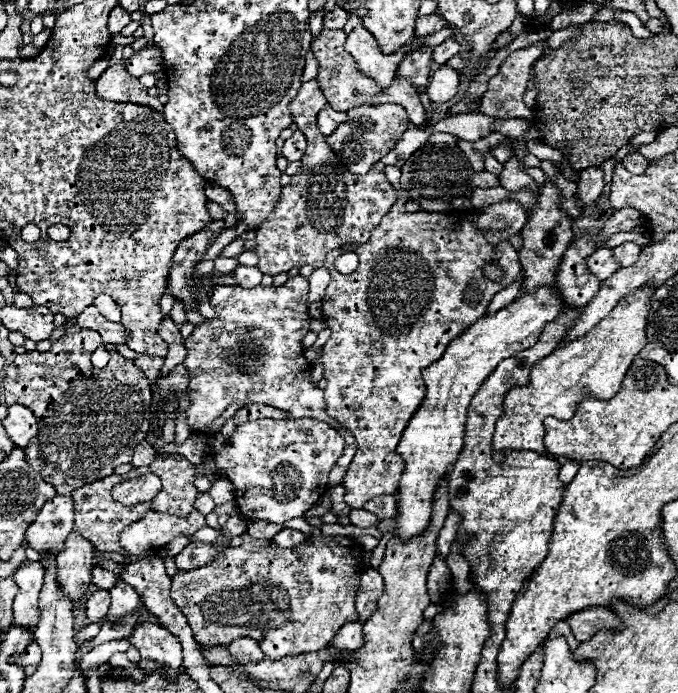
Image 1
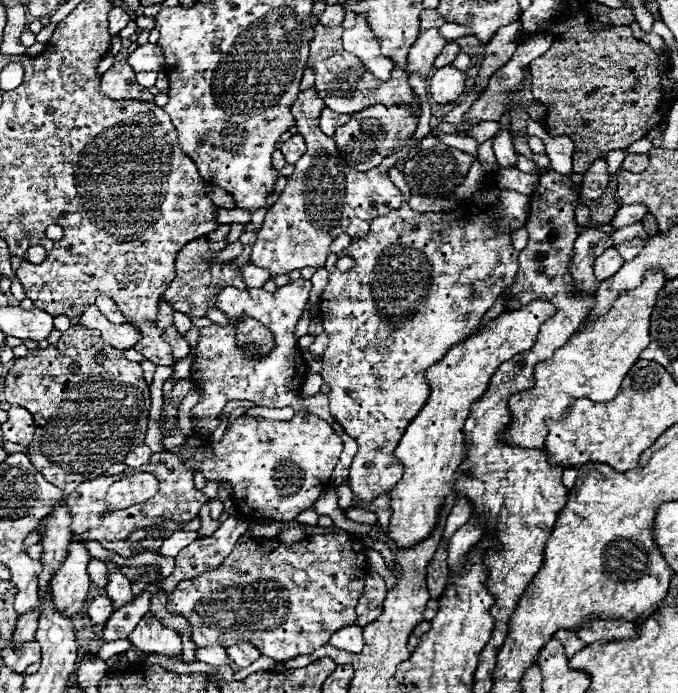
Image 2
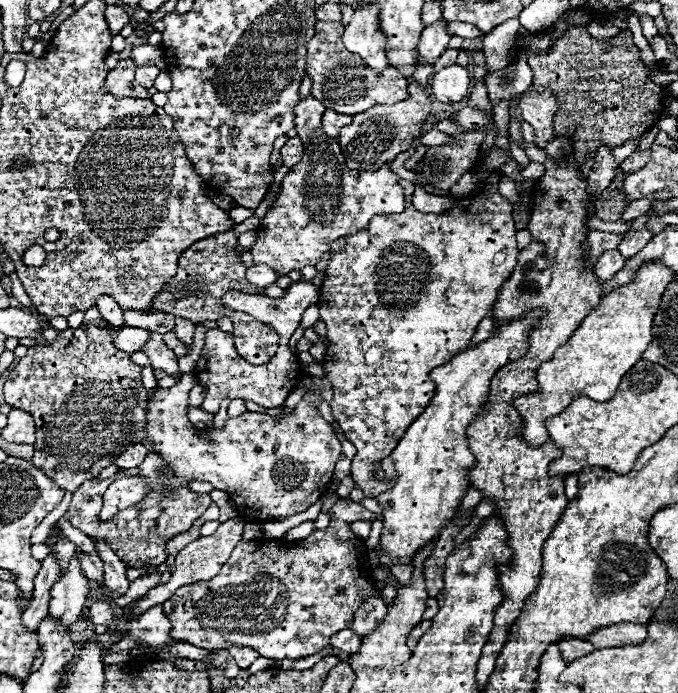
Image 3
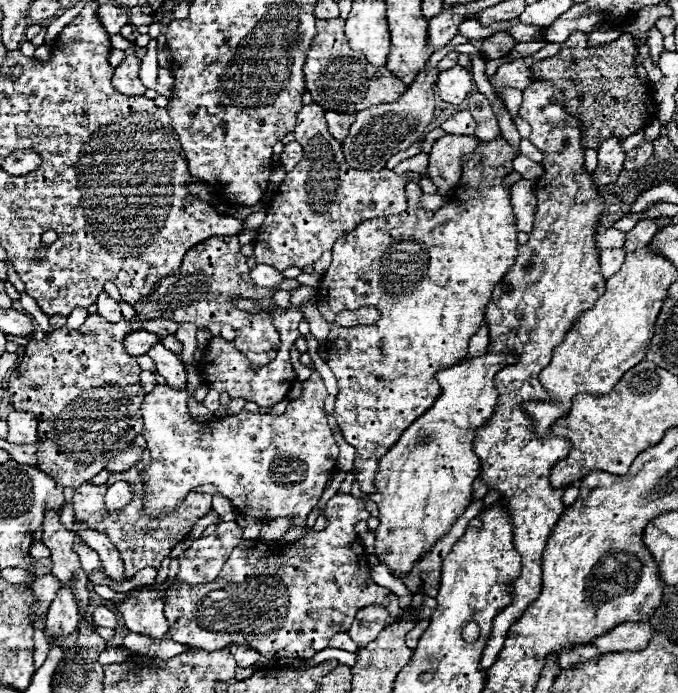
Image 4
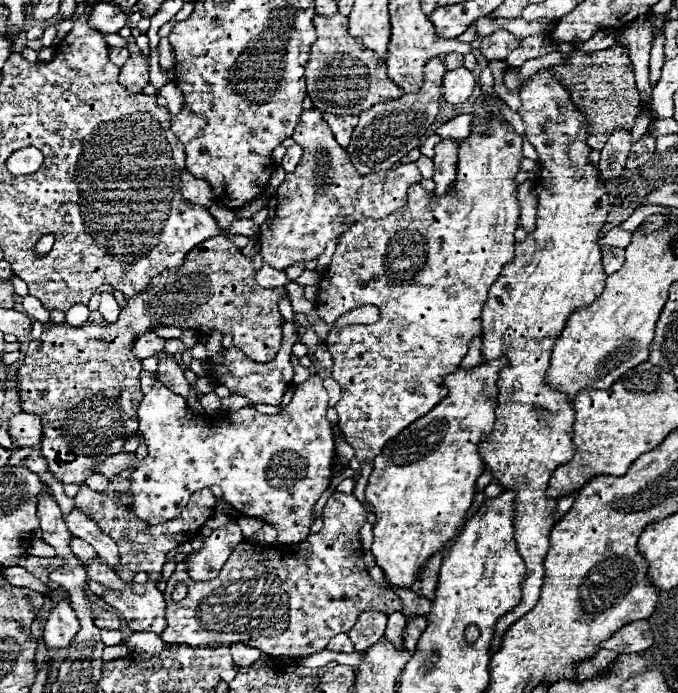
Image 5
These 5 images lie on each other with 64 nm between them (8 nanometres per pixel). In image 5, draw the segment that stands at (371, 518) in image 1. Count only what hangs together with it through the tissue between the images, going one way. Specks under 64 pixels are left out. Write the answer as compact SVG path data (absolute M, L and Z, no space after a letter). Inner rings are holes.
M334 492L322 510L324 528L300 544L262 546L242 542L230 554L218 578L210 582L190 580L186 560L178 562L164 590L168 626L162 640L196 648L250 642L262 654L298 658L322 652L328 640L348 632L362 612L382 612L386 616L402 612L404 606L398 594L374 582L362 562L358 532L366 516L368 512L354 494ZM178 582L186 582L188 596L172 602L170 592Z

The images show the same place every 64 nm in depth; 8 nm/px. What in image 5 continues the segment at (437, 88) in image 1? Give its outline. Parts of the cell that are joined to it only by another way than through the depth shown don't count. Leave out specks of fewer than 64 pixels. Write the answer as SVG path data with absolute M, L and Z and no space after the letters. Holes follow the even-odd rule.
M456 68L446 72L444 76L444 98L450 104L462 104L466 100L470 100L472 92L476 88L476 76L466 70L466 68Z

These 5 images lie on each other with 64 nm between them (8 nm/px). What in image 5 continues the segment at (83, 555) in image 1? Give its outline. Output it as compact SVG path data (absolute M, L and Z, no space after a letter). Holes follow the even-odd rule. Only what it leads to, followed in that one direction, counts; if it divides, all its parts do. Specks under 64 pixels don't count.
M62 600L50 612L44 632L42 632L42 640L48 650L62 650L62 648L70 646L78 628L80 628L80 624L78 624L78 618L76 618L72 606L68 604L68 600Z

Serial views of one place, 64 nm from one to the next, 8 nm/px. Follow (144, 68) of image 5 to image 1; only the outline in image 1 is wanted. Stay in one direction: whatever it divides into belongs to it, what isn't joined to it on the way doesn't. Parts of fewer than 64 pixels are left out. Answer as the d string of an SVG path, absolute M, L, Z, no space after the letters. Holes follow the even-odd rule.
M114 64L106 68L106 72L96 80L96 94L112 102L134 102L134 104L146 104L154 110L162 110L158 98L148 96L146 88L138 82L138 78L130 76L124 64Z

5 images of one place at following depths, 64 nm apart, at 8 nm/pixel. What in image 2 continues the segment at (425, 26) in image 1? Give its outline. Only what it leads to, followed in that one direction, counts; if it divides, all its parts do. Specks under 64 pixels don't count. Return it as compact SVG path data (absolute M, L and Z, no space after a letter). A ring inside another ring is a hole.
M422 10L422 14L420 14L420 30L440 28L442 24L444 24L444 20L438 14L438 10Z

